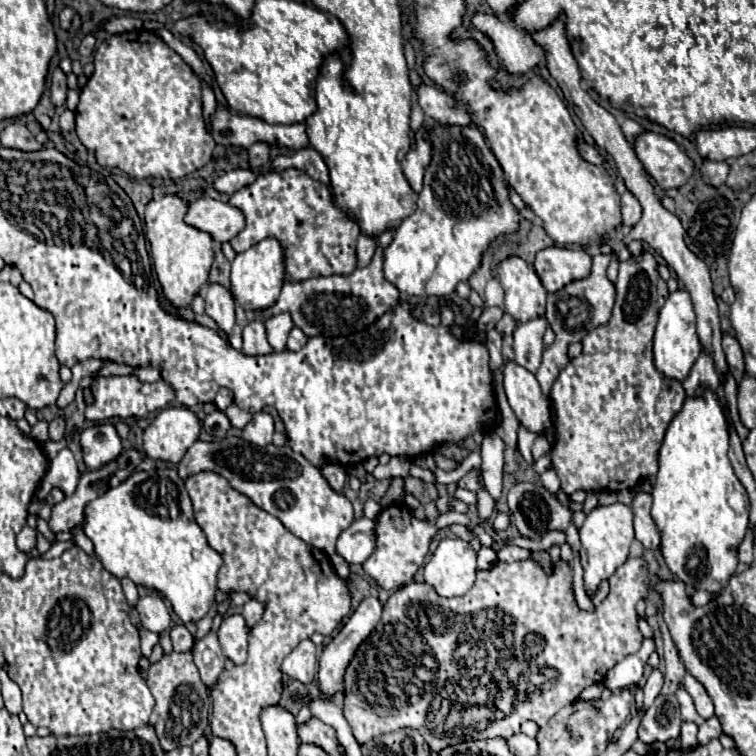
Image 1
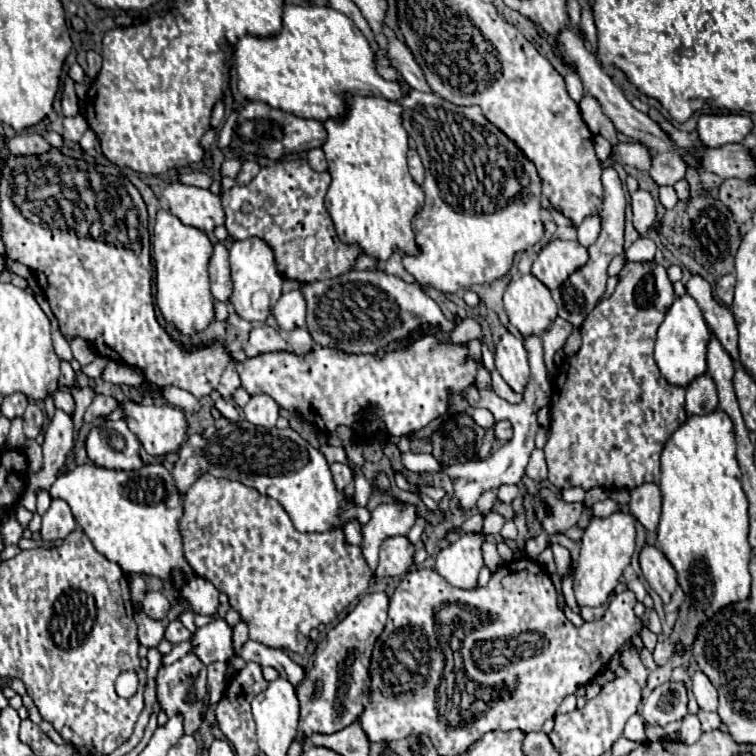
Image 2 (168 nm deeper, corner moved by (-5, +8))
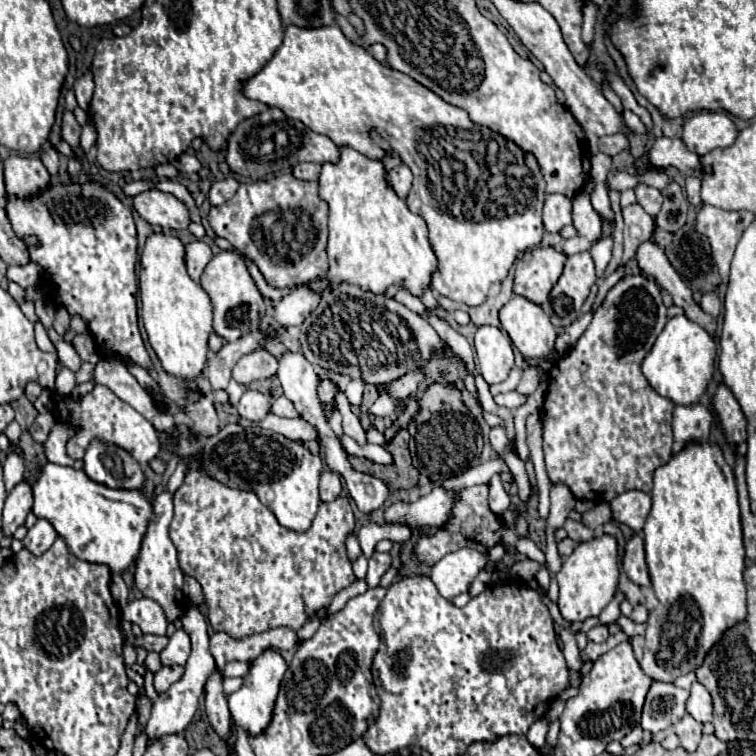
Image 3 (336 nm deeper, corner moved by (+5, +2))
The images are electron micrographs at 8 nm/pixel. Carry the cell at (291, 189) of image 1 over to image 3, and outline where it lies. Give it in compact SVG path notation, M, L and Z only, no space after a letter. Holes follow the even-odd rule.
M283 174L269 182L241 184L237 194L219 208L213 206L207 218L217 236L227 238L257 264L269 286L295 288L327 274L327 214L327 202L319 198L317 182Z

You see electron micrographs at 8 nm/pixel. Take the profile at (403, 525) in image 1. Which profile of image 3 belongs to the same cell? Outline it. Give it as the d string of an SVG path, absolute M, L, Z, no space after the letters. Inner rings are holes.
M375 552L375 554L369 558L369 570L367 570L367 576L365 576L365 582L369 584L369 588L379 586L379 580L381 580L381 576L387 572L389 566L391 566L391 556L389 556L389 554Z

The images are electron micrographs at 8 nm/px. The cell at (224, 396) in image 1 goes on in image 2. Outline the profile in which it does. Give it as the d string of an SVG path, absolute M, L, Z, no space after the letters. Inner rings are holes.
M231 362L231 364L227 366L227 370L223 372L223 376L221 376L221 382L219 382L219 386L217 386L217 392L219 392L223 398L229 398L239 386L241 386L241 382L239 382L239 376L237 376L237 372L235 372L235 362Z

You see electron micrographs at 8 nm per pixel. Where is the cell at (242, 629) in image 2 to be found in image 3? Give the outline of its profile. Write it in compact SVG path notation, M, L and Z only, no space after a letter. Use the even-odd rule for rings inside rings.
M213 672L209 682L205 684L205 708L207 708L207 720L213 726L215 734L227 742L231 738L231 726L229 726L229 708L227 708L227 696L223 694L223 676Z

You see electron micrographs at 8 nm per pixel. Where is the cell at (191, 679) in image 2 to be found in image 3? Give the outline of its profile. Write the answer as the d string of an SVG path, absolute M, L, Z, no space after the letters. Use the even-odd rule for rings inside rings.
M163 666L155 674L155 690L159 694L165 692L173 682L177 682L177 678L181 678L181 674L183 674L183 666Z

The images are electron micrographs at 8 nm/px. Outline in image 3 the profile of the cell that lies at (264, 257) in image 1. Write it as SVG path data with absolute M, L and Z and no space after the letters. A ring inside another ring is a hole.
M219 252L215 254L201 274L201 286L209 294L213 302L213 330L217 336L225 338L227 342L235 342L241 336L259 328L261 318L265 316L265 302L261 292L257 290L241 254L235 252Z

